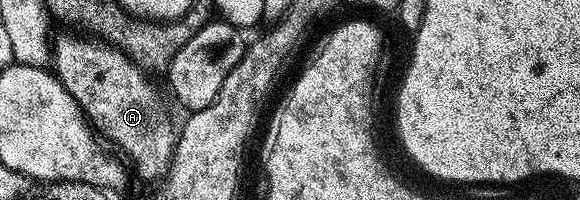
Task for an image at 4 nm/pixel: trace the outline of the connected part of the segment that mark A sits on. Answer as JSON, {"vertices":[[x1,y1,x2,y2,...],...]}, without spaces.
{"vertices":[[66,32,53,37,54,65,58,82,64,86,91,129,103,141,111,140,146,180,158,180,170,171,174,148,178,145,179,129,176,120,166,109,162,92,149,80,147,69,125,56,105,40,86,34,73,36]]}

